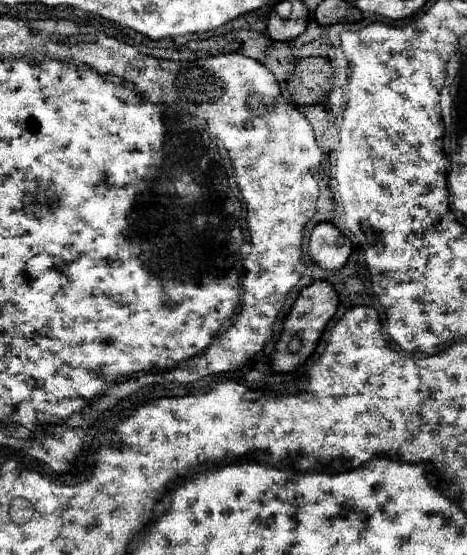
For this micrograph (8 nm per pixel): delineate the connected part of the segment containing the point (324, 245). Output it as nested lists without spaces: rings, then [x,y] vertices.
[[[317,223],[311,231],[309,237],[309,251],[311,251],[311,259],[327,271],[337,271],[345,265],[347,257],[353,251],[353,245],[349,239],[345,239],[339,245],[341,239],[341,231],[333,225],[333,223]]]

